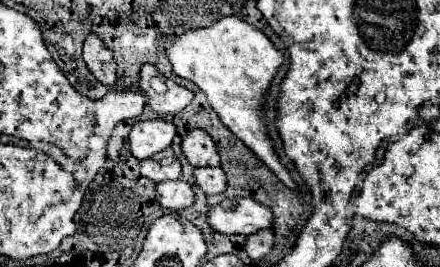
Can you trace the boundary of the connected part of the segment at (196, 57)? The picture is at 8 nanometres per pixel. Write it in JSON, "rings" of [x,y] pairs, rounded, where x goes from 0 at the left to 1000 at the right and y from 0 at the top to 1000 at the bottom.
{"rings":[[[514,60],[473,105],[427,112],[423,127],[414,127],[405,150],[391,157],[377,202],[395,277],[436,300],[468,352],[477,397],[486,404],[505,464],[559,547],[568,547],[568,562],[586,577],[591,599],[600,599],[600,614],[655,704],[668,712],[673,689],[664,682],[655,637],[636,614],[618,554],[618,532],[605,502],[605,479],[595,472],[595,427],[591,427],[591,382],[595,382],[591,367],[609,337],[614,300],[623,292],[632,247],[645,232],[645,202],[623,180],[614,142],[573,90]]]}

